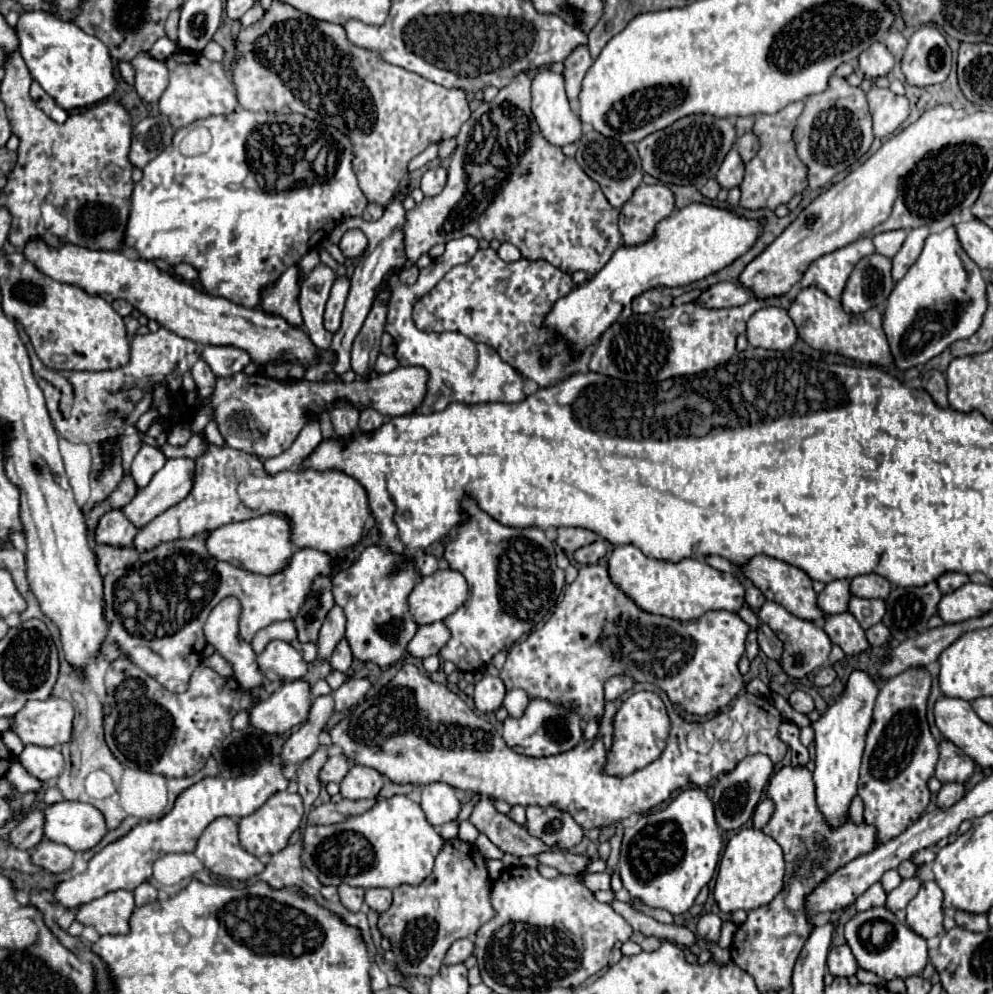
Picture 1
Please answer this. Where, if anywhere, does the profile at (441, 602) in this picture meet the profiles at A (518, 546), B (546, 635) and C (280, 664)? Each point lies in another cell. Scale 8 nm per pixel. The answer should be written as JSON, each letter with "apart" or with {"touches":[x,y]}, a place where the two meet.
{"A":{"touches":[467,586]},"B":"apart","C":"apart"}

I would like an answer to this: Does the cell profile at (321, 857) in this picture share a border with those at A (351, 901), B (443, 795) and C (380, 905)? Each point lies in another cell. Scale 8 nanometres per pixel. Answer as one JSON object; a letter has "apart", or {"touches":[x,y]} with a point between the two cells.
{"A":{"touches":[351,886]},"B":{"touches":[424,812]},"C":{"touches":[379,887]}}

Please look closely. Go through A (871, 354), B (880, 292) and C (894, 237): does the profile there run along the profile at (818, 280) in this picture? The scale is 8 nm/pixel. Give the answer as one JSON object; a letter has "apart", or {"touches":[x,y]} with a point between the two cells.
{"A":{"touches":[823,292]},"B":{"touches":[851,272]},"C":{"touches":[873,244]}}

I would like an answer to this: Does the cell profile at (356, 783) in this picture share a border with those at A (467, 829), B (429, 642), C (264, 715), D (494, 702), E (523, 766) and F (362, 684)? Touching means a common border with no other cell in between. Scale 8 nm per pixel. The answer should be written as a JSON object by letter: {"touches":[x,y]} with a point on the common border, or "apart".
{"A":"apart","B":"apart","C":"apart","D":"apart","E":{"touches":[370,767]},"F":"apart"}

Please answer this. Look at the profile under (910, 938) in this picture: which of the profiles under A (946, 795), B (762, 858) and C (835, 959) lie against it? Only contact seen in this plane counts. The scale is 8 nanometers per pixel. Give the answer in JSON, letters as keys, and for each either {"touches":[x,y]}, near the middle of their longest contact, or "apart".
{"A":"apart","B":"apart","C":{"touches":[853,954]}}

